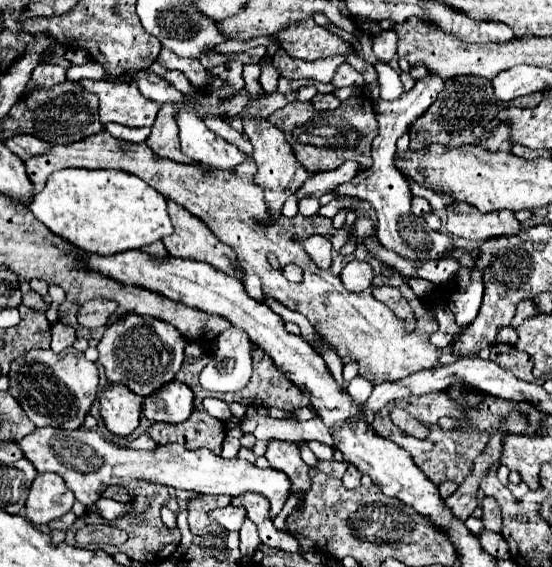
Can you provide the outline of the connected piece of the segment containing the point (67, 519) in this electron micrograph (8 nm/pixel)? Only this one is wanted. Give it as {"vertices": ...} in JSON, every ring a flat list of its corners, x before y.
{"vertices":[[70,511,70,513,66,513,64,517,60,517,60,519,54,519,48,527,50,529,60,529,60,531,66,531,66,529,70,529,72,527,72,523,76,521,76,515]]}

